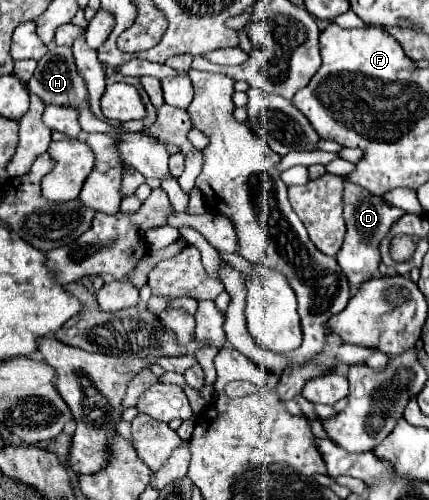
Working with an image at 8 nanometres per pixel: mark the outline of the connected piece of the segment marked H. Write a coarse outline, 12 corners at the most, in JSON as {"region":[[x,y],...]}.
{"region":[[52,46],[26,84],[46,106],[72,106],[82,132],[112,132],[86,104],[72,50]]}

